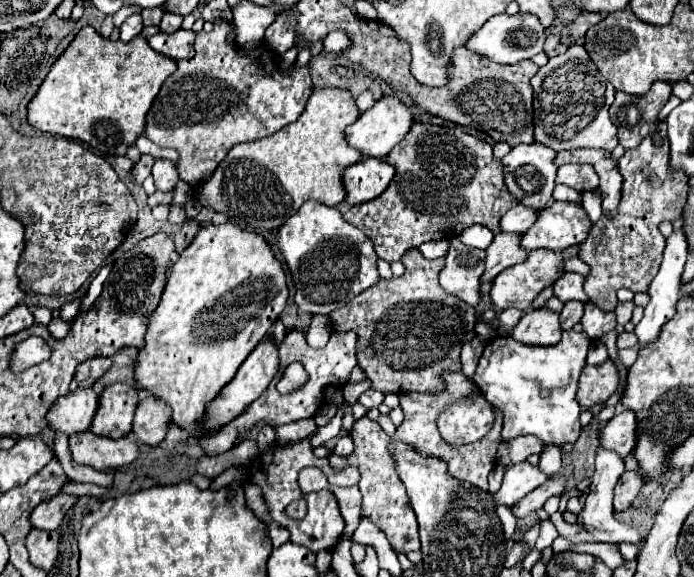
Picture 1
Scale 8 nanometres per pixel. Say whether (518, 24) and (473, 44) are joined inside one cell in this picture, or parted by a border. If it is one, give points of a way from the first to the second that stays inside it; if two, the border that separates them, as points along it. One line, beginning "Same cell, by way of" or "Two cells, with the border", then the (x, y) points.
Same cell, by way of (513, 24)

